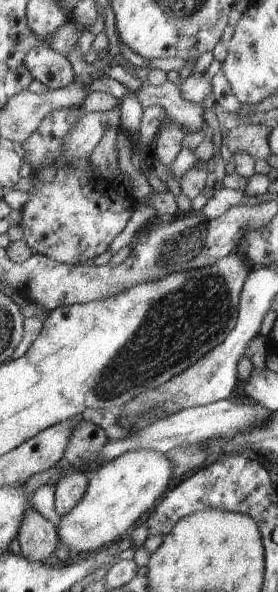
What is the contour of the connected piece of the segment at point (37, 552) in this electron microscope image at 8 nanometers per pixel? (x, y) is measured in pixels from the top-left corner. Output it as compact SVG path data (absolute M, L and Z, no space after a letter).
M35 508L28 509L17 532L21 556L34 562L43 562L59 547L56 525L45 519Z

